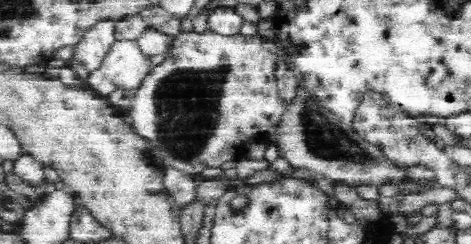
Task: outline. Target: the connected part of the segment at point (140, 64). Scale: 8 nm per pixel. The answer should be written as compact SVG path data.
M115 40L101 65L103 74L119 88L139 88L151 66L136 40Z

